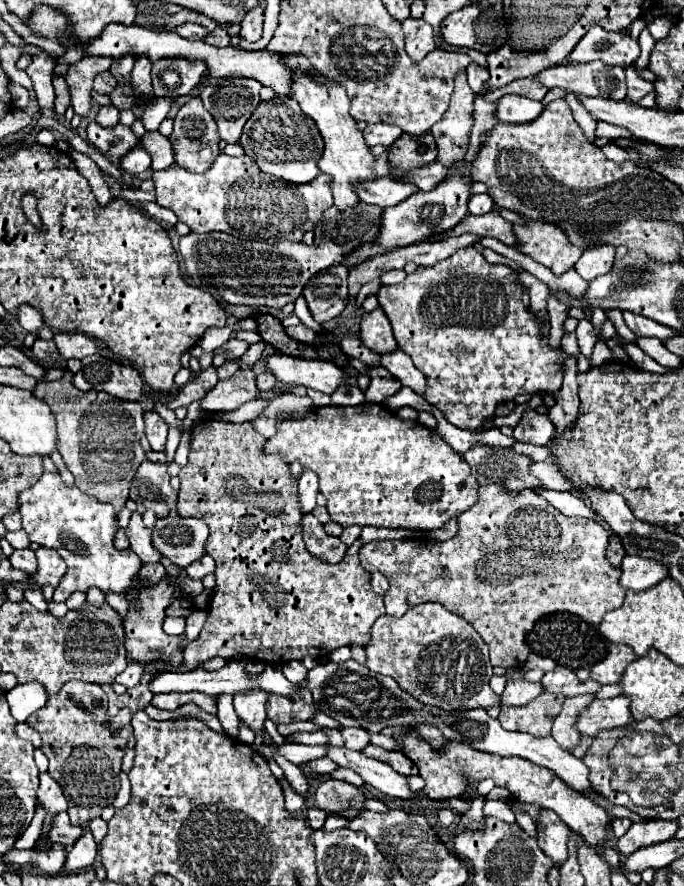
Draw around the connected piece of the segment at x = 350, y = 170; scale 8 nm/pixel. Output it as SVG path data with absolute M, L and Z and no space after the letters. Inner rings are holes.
M288 55L286 65L292 69L298 67L302 71L302 73L296 73L296 81L292 85L292 99L296 99L300 103L302 111L314 119L314 123L320 129L320 135L324 139L324 153L322 153L322 159L318 161L318 167L320 167L320 171L324 171L332 177L334 205L342 211L348 207L356 207L360 203L360 199L356 195L354 185L362 183L362 181L374 181L378 177L374 173L376 155L364 143L364 137L356 125L356 119L350 117L348 95L344 93L344 87L340 87L340 85L324 79L320 73L316 73L314 67L306 61L306 57ZM306 73L312 73L312 77L308 77Z

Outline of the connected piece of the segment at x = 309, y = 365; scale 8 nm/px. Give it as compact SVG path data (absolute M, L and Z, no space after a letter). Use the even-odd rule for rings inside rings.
M274 353L266 359L266 365L276 375L276 379L288 387L304 385L310 389L332 393L348 379L348 375L340 367L328 361L310 361Z

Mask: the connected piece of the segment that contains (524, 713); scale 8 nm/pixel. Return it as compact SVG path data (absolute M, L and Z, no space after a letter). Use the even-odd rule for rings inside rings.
M542 693L524 707L504 705L500 711L500 725L508 731L524 731L534 737L551 735L556 715L562 709L562 697L554 693Z

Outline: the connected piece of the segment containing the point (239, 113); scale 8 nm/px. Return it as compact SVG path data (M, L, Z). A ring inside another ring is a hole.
M228 77L228 79L210 79L208 85L200 91L204 107L214 117L222 141L238 143L242 127L248 121L248 117L252 115L252 107L258 107L258 103L260 103L260 97L258 97L260 89L262 89L262 85L256 79L246 79L246 77L230 79Z

